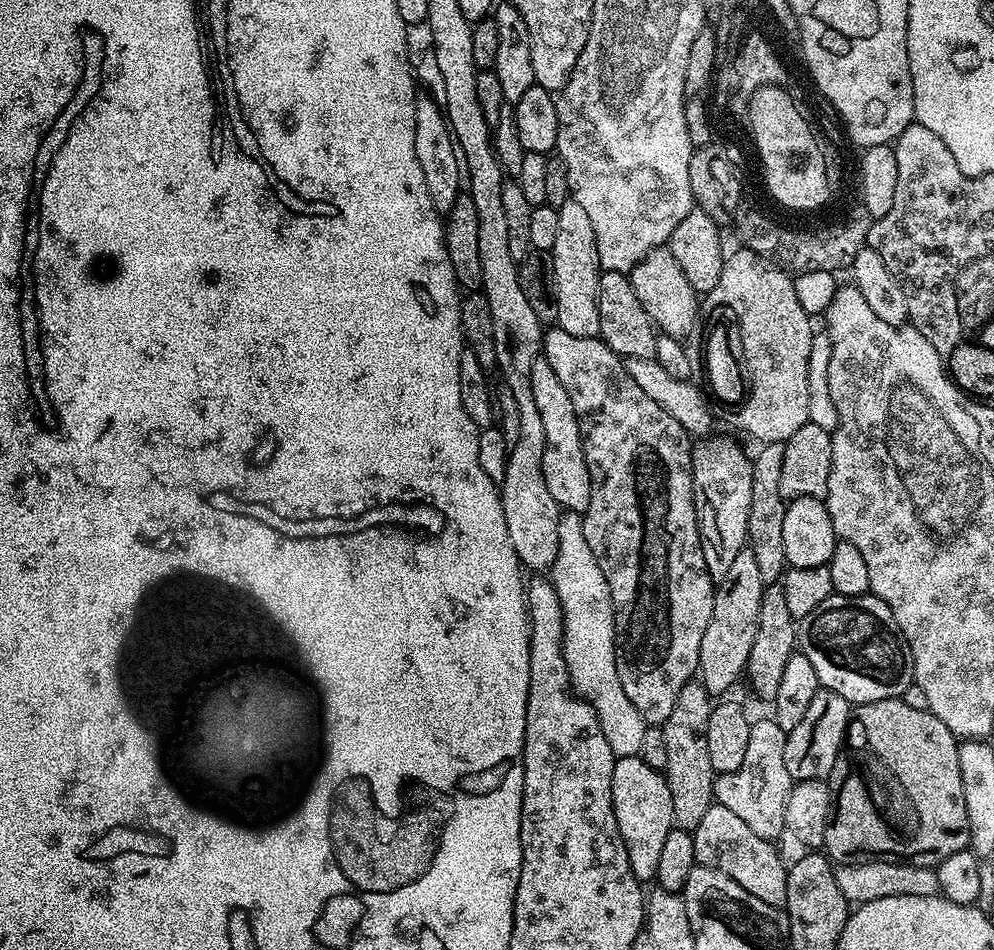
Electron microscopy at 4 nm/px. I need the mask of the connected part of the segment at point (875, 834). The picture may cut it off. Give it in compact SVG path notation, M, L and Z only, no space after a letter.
M903 698L855 705L850 712L848 732L844 735L844 747L840 757L836 759L834 779L830 784L834 793L832 814L828 817L823 846L823 851L828 859L837 865L861 864L862 862L878 862L881 860L882 862L898 862L899 864L935 868L937 864L941 864L946 858L950 858L950 854L965 851L970 844L970 826L966 814L966 790L962 786L962 766L958 766L959 749L958 737L948 729L946 722L942 722L942 718L938 718L927 708L914 710L914 706L906 706Z

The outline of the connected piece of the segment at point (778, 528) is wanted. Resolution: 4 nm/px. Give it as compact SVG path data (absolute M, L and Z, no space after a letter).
M766 444L759 449L760 453L755 453L752 462L752 477L754 478L754 491L750 497L750 522L748 523L748 542L747 547L751 548L754 558L758 561L758 570L762 573L765 585L777 583L783 577L786 571L786 565L784 563L784 551L782 550L782 518L784 517L784 506L786 501L782 498L782 490L778 490L778 481L782 479L782 458L784 457L784 445L783 444Z

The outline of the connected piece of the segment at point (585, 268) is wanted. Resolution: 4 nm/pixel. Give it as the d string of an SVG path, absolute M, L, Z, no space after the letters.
M568 199L556 209L558 214L558 234L552 247L555 286L558 290L557 327L578 338L597 337L600 332L598 318L597 292L601 267L598 262L598 242L594 238L594 226L590 226L590 217L578 202Z

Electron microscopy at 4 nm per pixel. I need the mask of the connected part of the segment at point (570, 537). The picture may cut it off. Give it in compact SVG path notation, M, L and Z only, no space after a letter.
M564 512L558 522L560 553L550 569L550 579L564 611L564 657L572 691L598 714L602 734L610 742L617 758L639 756L644 744L646 725L642 714L631 704L622 682L618 682L616 665L616 619L610 598L610 586L594 550L586 543L581 513Z

